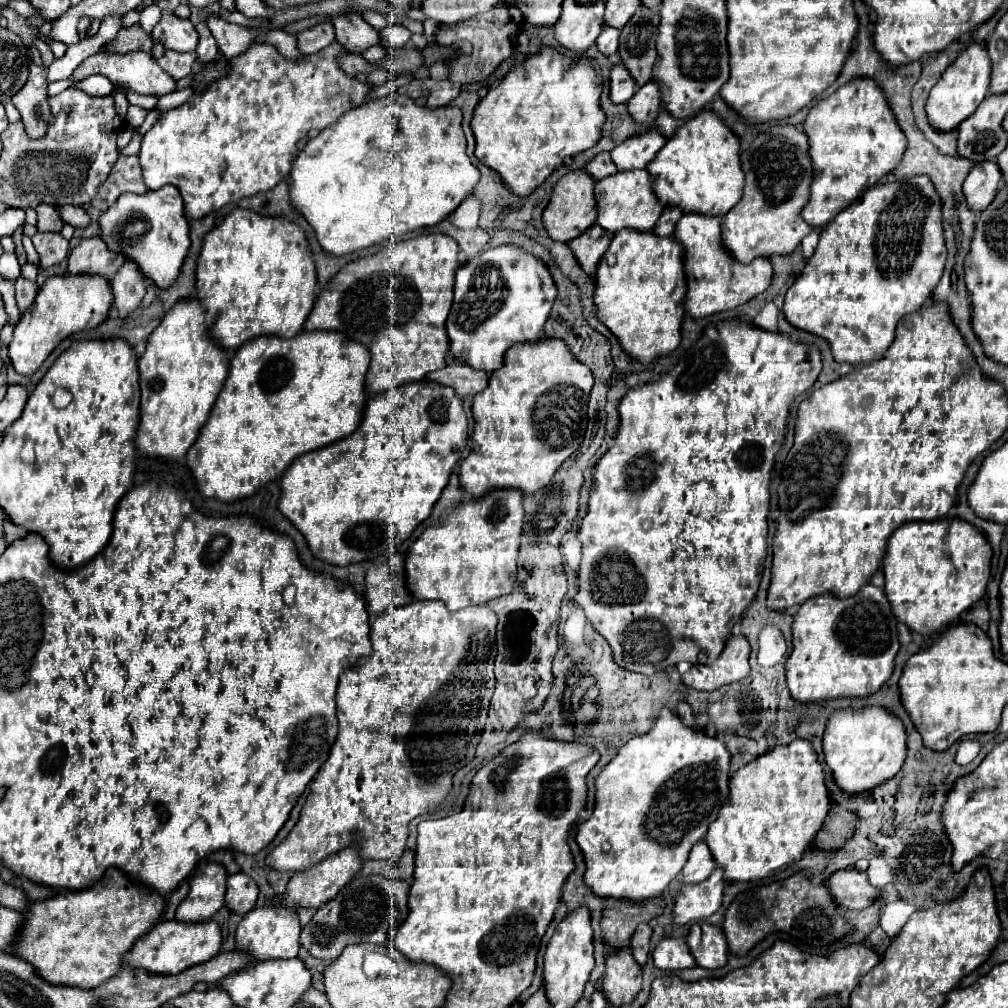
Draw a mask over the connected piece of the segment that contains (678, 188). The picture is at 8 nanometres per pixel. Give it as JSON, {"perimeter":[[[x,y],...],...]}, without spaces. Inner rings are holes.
{"perimeter":[[[702,110],[694,118],[690,118],[684,126],[680,126],[668,144],[656,154],[656,158],[648,164],[648,172],[652,174],[652,188],[656,198],[666,206],[680,206],[684,212],[698,212],[708,216],[724,216],[728,210],[736,206],[742,196],[744,172],[740,168],[740,138],[718,118],[712,110]]]}

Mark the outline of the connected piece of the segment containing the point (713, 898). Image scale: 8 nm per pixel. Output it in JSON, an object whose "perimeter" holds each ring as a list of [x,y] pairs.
{"perimeter":[[[716,868],[710,878],[700,884],[682,886],[680,894],[676,896],[674,920],[678,924],[688,924],[712,916],[722,904],[724,888],[724,872],[720,872],[720,868]]]}

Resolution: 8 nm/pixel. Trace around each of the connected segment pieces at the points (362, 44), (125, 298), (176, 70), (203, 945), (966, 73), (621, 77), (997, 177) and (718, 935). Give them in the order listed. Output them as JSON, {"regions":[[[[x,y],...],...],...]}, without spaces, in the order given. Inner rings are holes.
{"regions":[[[[358,12],[340,14],[340,16],[332,18],[332,24],[336,30],[336,42],[342,44],[348,52],[360,54],[366,48],[380,42],[380,32],[376,28],[372,28]],[[358,48],[362,48],[362,50],[358,50]]],[[[126,260],[126,264],[112,278],[112,292],[114,292],[114,306],[118,308],[120,318],[126,318],[142,302],[146,292],[146,280],[140,268],[132,264],[132,260],[130,262]]],[[[166,50],[164,56],[158,60],[160,68],[164,72],[168,72],[174,80],[180,80],[180,78],[186,78],[192,74],[192,68],[196,66],[196,54],[194,52],[172,52],[172,50]]],[[[164,920],[158,922],[156,928],[148,932],[148,936],[136,942],[136,946],[124,956],[124,966],[144,968],[146,972],[152,974],[180,974],[190,966],[212,960],[220,952],[220,946],[222,946],[222,930],[214,920],[206,922]]],[[[970,42],[964,52],[946,68],[942,78],[930,90],[926,112],[928,120],[938,130],[954,130],[962,120],[966,120],[988,94],[988,76],[992,74],[992,64],[988,64],[988,50],[984,42]]],[[[622,64],[612,66],[610,72],[610,98],[616,104],[626,104],[636,92],[636,82],[632,80],[628,68],[624,68]]],[[[996,162],[976,164],[964,180],[964,196],[974,212],[982,212],[996,196],[998,184],[1002,182],[1002,172]]],[[[696,922],[692,924],[686,944],[696,960],[696,966],[700,968],[722,968],[726,964],[728,946],[724,940],[724,934],[718,926]]]]}

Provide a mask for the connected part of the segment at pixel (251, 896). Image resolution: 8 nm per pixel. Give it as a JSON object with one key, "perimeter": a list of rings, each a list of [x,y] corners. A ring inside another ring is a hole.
{"perimeter":[[[242,872],[232,874],[232,876],[228,878],[226,906],[228,906],[232,912],[246,914],[248,910],[254,908],[256,898],[258,898],[258,884],[256,884],[252,878],[248,878],[248,876],[242,874]]]}

